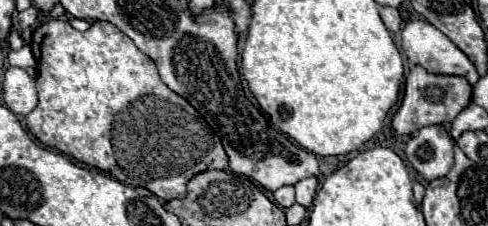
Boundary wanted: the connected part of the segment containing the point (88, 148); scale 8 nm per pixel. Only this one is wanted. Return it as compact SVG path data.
M49 20L33 32L31 50L37 60L39 102L37 108L25 116L25 122L43 146L99 168L127 186L147 188L163 200L183 198L185 186L195 174L211 168L227 168L227 154L221 140L201 114L163 84L153 60L111 22L95 20L89 30L79 32L73 30L67 20Z

